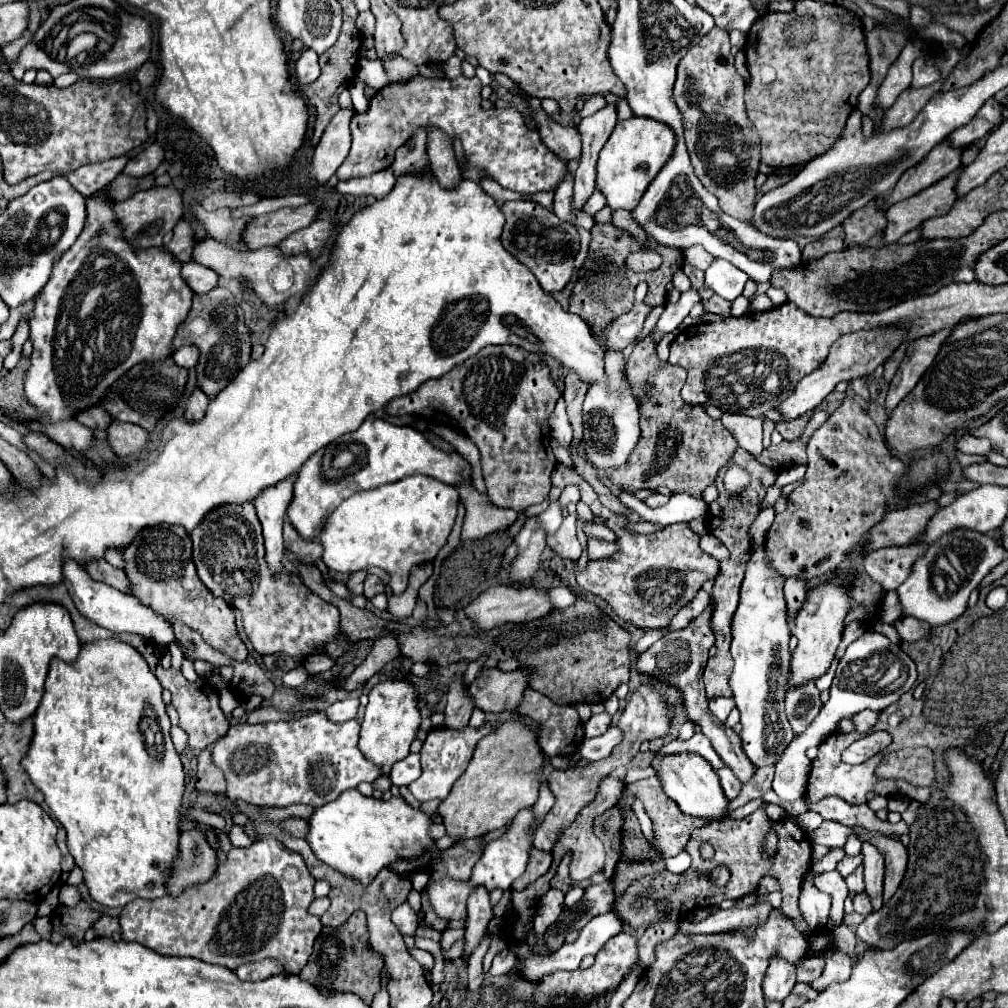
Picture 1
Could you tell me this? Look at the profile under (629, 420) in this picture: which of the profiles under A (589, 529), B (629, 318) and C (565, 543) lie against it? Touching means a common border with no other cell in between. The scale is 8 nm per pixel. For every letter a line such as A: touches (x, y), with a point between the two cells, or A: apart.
A: apart
B: touches (613, 349)
C: apart

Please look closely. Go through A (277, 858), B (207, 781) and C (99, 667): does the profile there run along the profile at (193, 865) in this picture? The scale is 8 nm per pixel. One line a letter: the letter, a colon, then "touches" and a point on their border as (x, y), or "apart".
A: touches (197, 883)
B: apart
C: touches (173, 864)

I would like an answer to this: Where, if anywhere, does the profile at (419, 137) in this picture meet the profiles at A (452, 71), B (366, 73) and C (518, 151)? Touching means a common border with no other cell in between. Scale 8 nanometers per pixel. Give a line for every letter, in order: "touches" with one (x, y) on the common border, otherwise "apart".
A: apart
B: apart
C: touches (404, 143)

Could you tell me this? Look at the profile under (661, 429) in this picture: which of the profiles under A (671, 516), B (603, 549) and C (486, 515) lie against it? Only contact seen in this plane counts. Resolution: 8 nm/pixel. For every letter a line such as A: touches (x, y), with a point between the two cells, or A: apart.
A: touches (687, 493)
B: apart
C: apart

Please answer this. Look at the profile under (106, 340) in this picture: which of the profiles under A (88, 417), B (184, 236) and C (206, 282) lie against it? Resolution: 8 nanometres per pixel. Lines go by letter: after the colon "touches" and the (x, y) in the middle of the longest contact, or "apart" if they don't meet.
A: touches (84, 408)
B: touches (171, 255)
C: touches (184, 281)

